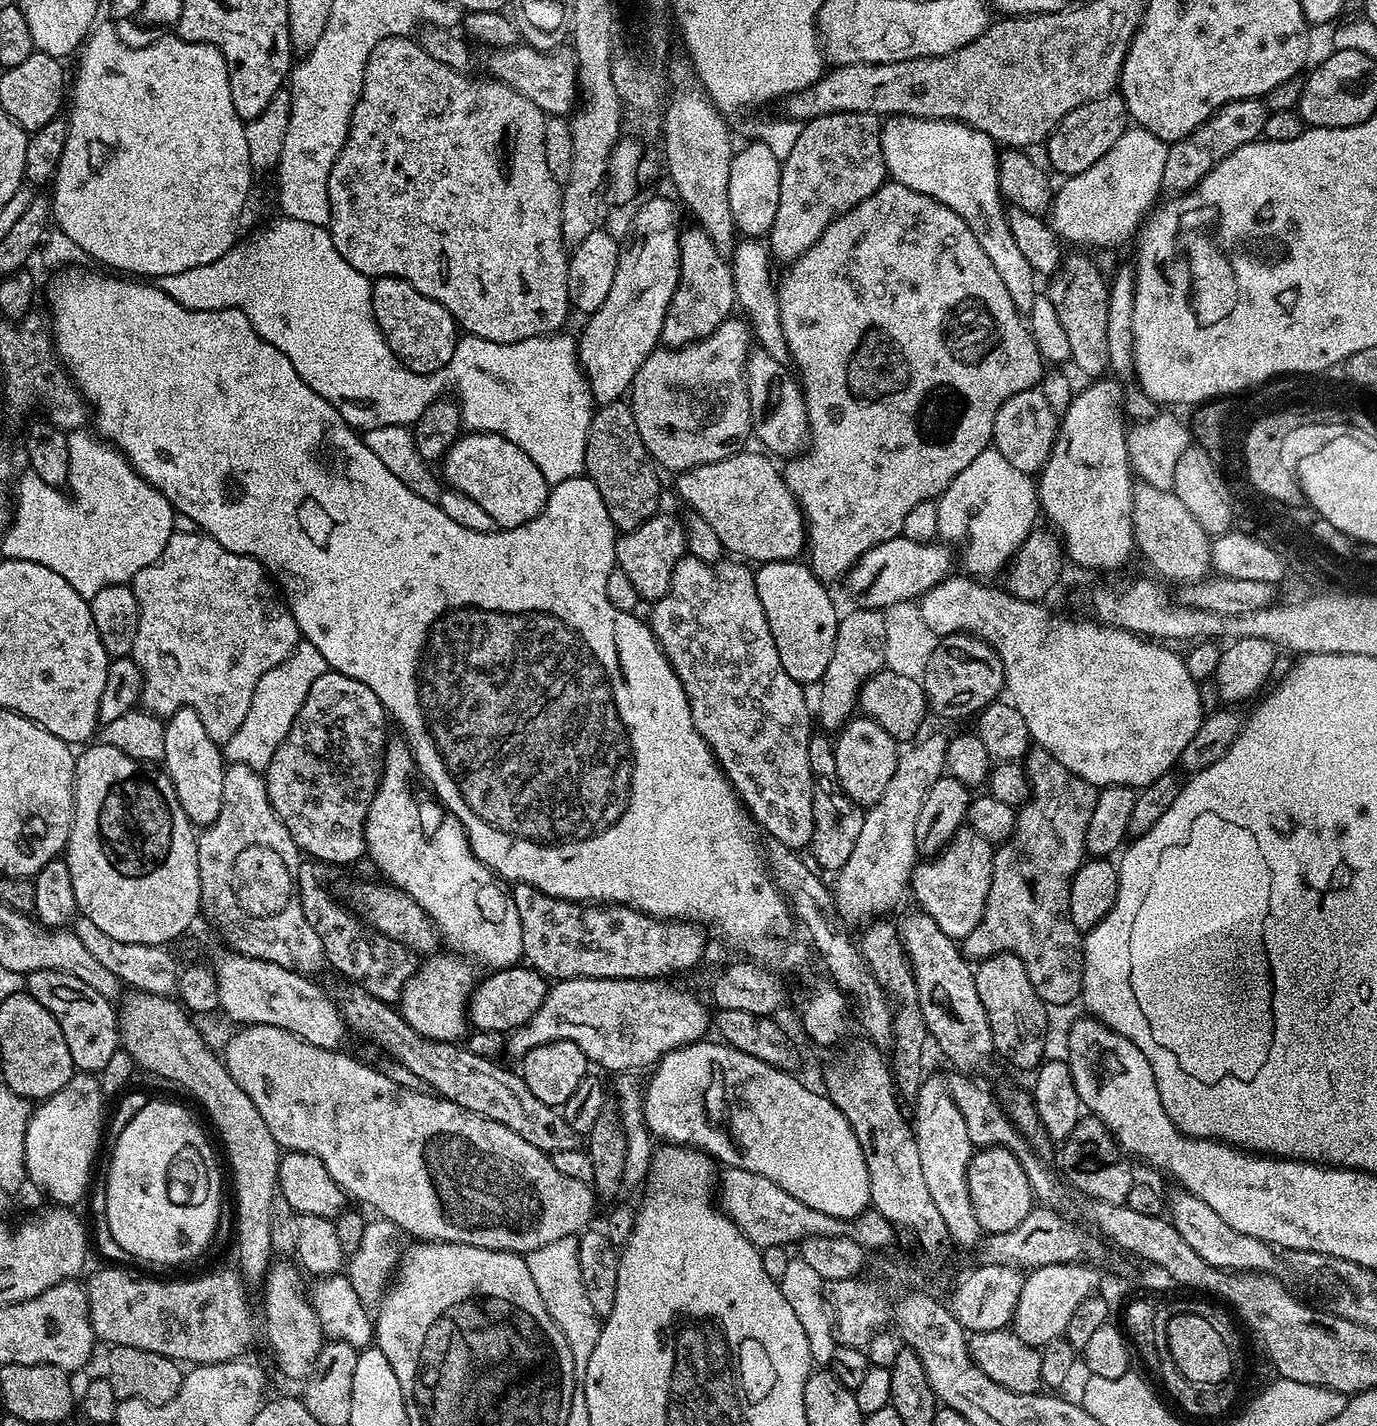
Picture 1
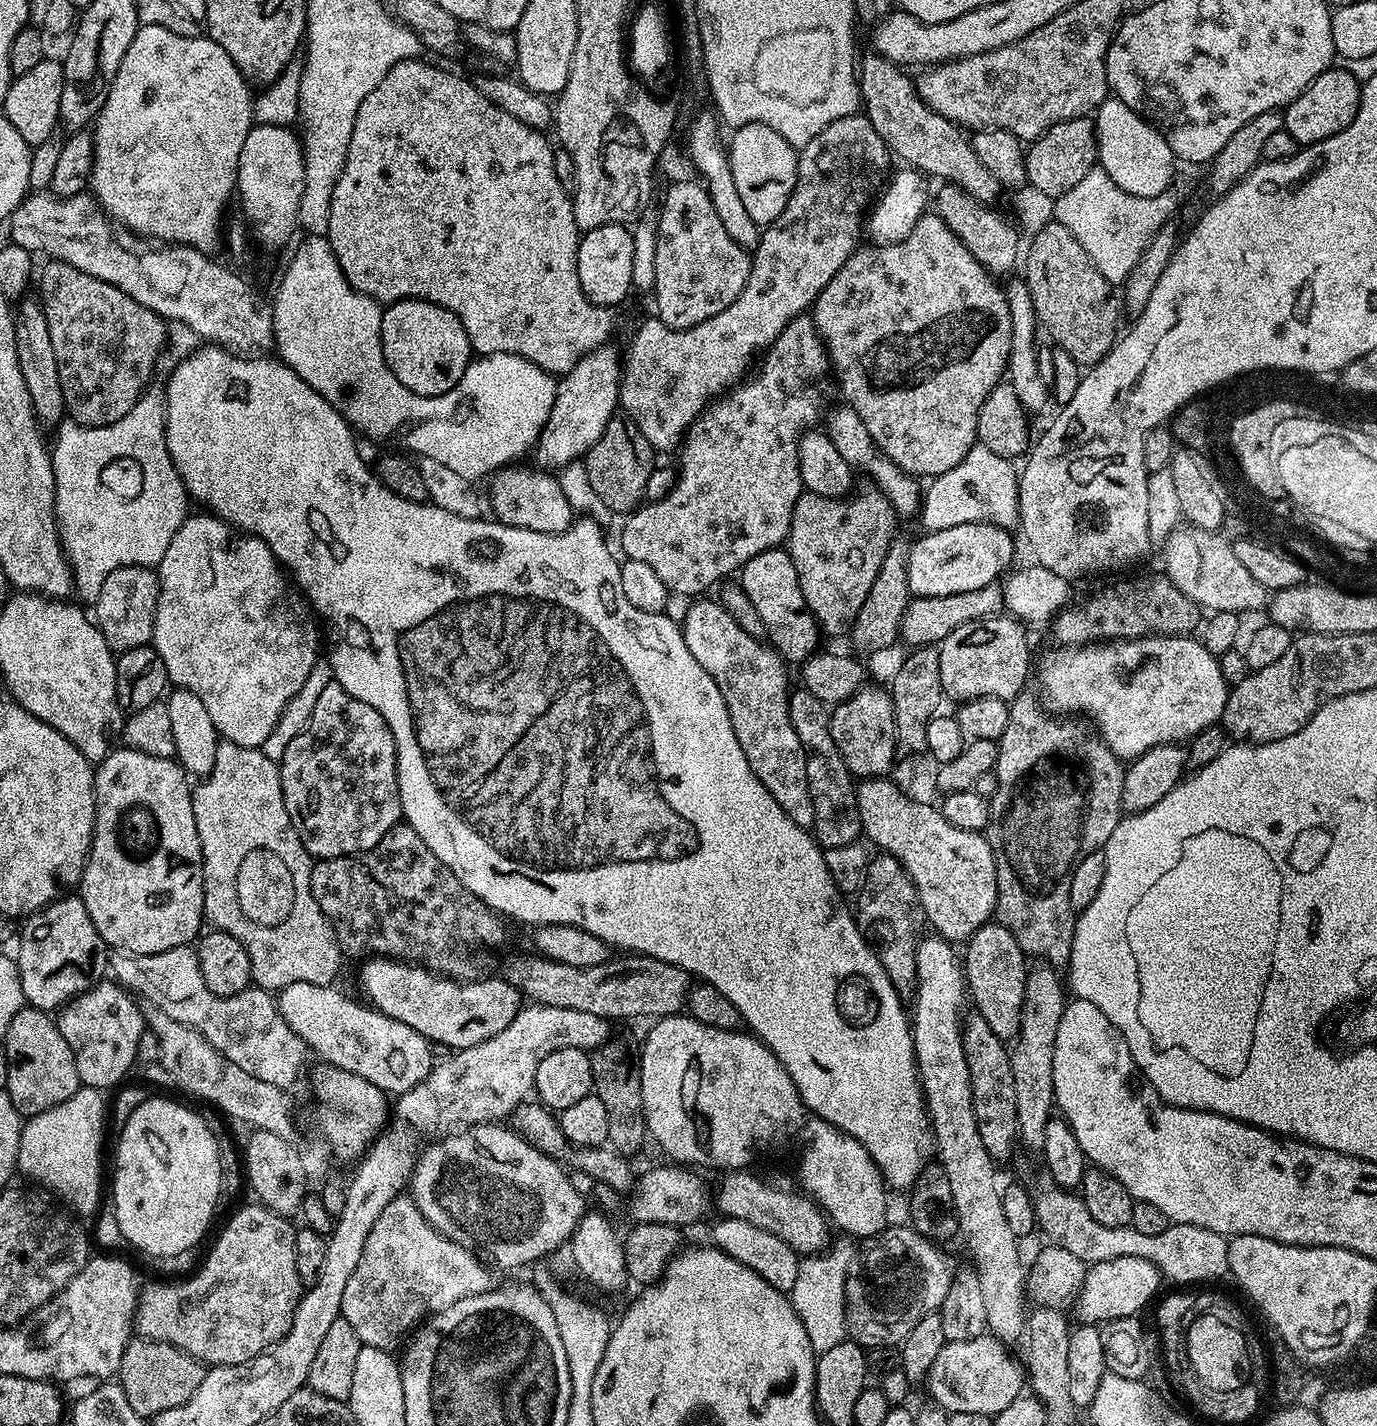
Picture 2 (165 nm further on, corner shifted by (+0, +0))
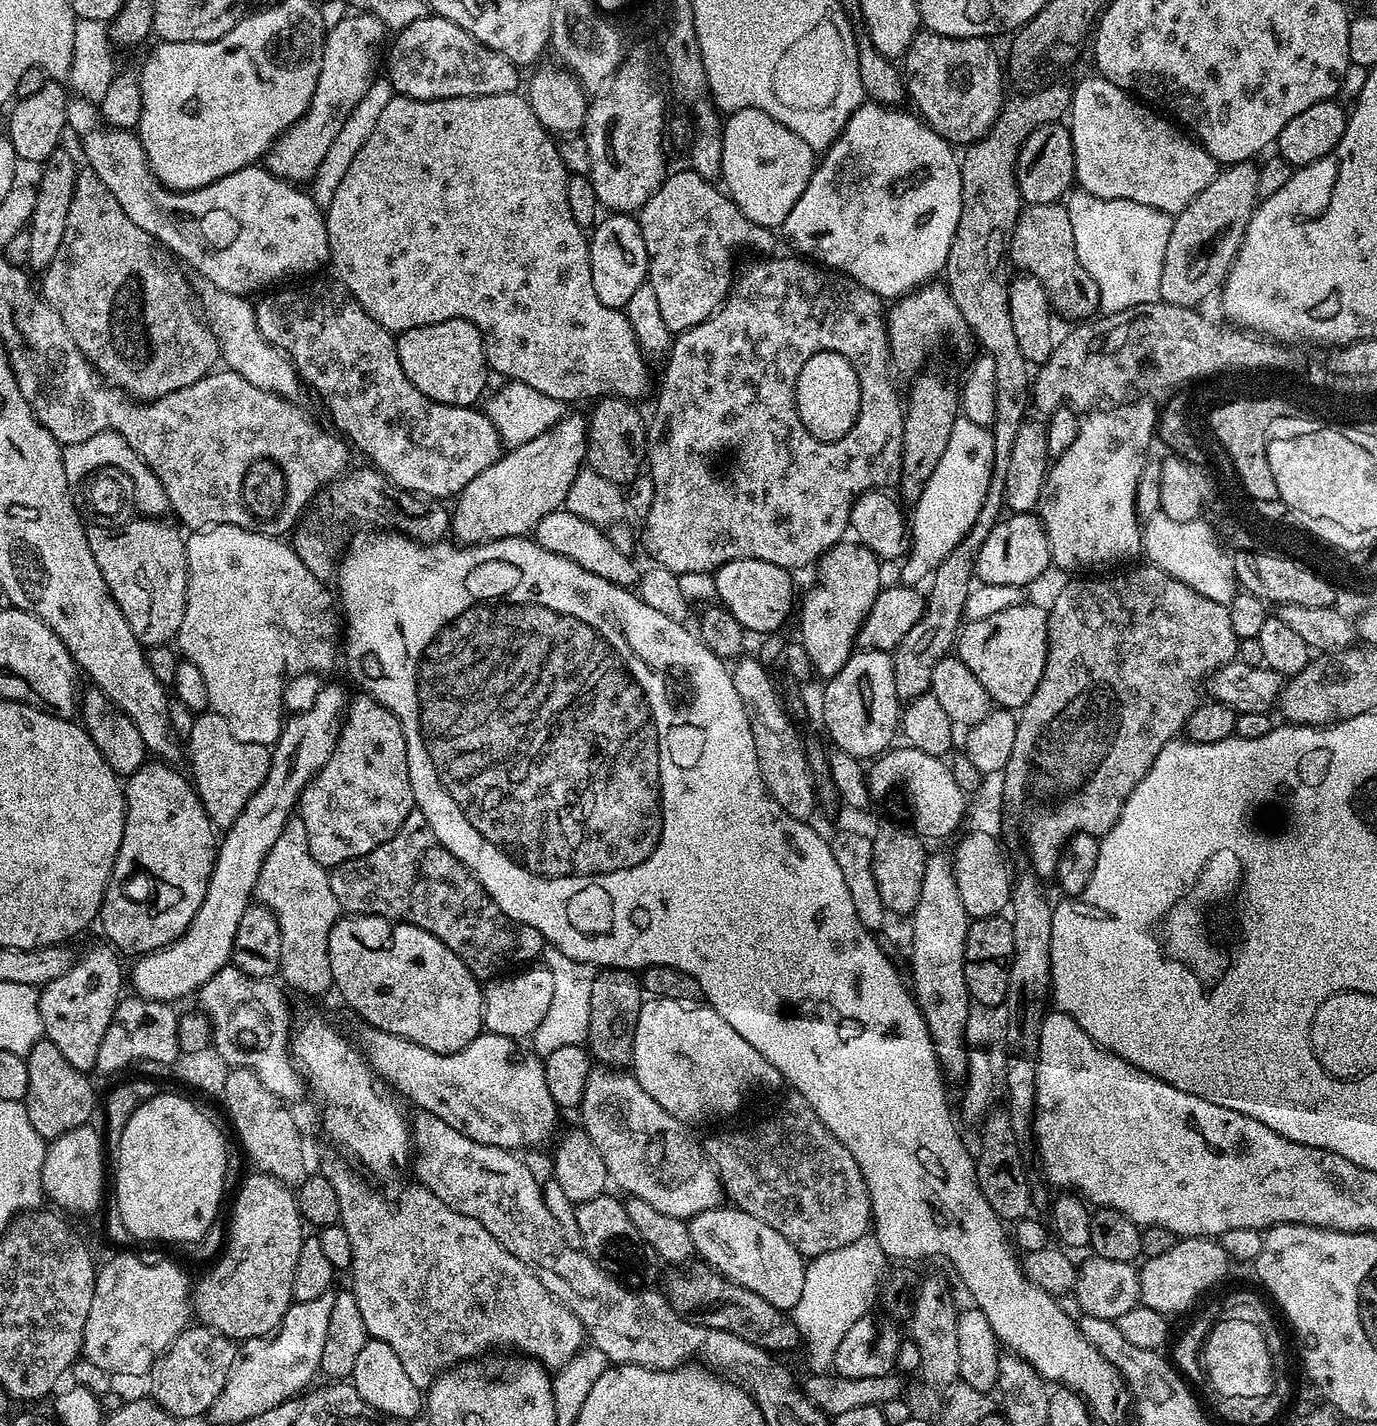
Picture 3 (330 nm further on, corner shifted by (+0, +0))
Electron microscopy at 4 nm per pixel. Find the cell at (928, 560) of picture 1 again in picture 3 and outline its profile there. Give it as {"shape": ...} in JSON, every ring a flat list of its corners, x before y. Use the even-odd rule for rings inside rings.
{"shape":[[1017,512,1001,519,976,555,975,575,979,583,1024,588,1032,584,1052,564,1044,521,1032,512]]}

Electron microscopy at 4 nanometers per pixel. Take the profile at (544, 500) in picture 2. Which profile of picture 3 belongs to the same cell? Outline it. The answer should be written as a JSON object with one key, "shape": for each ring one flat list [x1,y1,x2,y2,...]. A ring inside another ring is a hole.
{"shape":[[564,506,557,508,555,512,546,514,536,524,534,539,538,546,559,556,570,558,575,564,582,566,582,570,586,570,590,574,598,574,600,578,614,582,619,588,631,589,640,579,641,569,636,568,635,559,618,550,603,527,580,518,578,514,568,512]]}

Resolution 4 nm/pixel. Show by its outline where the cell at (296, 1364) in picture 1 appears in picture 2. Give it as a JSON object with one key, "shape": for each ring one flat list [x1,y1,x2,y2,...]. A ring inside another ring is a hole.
{"shape":[[259,1202,251,1203,238,1209,225,1222,204,1265,189,1280,180,1280,177,1284,145,1283,141,1287,134,1328,143,1339,166,1342,190,1354,201,1364,217,1368,249,1364,253,1358,267,1353,273,1345,283,1340,292,1327,302,1295,298,1266,294,1262,297,1229,292,1228,293,1221,289,1217,271,1212]]}

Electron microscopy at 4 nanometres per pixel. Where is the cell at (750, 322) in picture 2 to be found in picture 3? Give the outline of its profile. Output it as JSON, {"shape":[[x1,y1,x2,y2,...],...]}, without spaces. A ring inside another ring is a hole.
{"shape":[[512,92,490,97,450,97,430,101,395,95,382,110,373,133,358,150,354,162,350,162,346,178,342,178,338,190,334,190,334,198,326,209,324,221,330,268,336,271,333,272,335,279,342,281,346,290,354,294,366,314,370,314,374,322,390,333,399,334,414,326,426,326,443,320,469,320,478,326,482,334,489,369,502,373,509,381,529,384,534,390,563,402,591,401,605,396,639,401,639,396,648,392,646,356,627,315,621,309,602,306,602,302,598,302,598,294,594,294,594,282,590,278,589,237,585,229,574,222,574,214,570,214,570,202,566,198,569,175,560,157,557,141,538,122,523,95]]}

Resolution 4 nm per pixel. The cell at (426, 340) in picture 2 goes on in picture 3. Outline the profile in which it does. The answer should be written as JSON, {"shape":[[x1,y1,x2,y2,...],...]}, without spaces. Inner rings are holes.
{"shape":[[443,320,426,326,414,326,396,336,396,349,398,362,402,362,402,370,406,370,406,378,410,378,410,382,414,382,414,386,418,386,418,390,422,390,422,394,426,394,426,398,434,402,467,408,475,405,476,399,488,388,490,369,484,353,482,334,478,326,474,326,469,320]]}

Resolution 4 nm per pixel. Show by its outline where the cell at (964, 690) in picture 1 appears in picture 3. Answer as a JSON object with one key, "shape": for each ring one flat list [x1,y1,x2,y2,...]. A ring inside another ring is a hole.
{"shape":[[1025,602,1018,606,1010,606,1010,610,990,614,990,618,969,620,958,633,954,652,962,662,966,662,966,666,970,666,974,678,978,678,982,686,986,686,986,694,990,694,993,705,1019,710,1026,702,1030,702,1034,690,1038,690,1038,682,1042,682,1048,657,1048,608,1039,608,1036,604]]}

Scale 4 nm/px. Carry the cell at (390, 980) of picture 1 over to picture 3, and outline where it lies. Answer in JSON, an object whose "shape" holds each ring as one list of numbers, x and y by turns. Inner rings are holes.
{"shape":[[418,810,402,822,394,838,370,850,370,854,336,865,328,877,330,890,334,890,334,898,345,913,399,920,434,934,481,982,507,973,512,963,524,966,535,961,532,959,546,947,544,936,534,926,517,924,493,902,471,870,434,838,426,814]]}

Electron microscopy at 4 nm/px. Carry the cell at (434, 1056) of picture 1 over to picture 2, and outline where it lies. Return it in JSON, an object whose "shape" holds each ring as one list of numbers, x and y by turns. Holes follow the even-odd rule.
{"shape":[[532,1100,520,1104,512,1113,512,1124,515,1131,519,1132,523,1138,528,1140,533,1147,539,1149,540,1152,562,1164,571,1162,571,1167,580,1168,582,1172,590,1174,594,1179,610,1186,613,1192,617,1194,629,1193,635,1185,636,1176,634,1172,632,1174,632,1168,627,1160,622,1157,625,1155,608,1146,575,1147,575,1145,569,1143,564,1133,562,1133,559,1119,539,1101]]}

